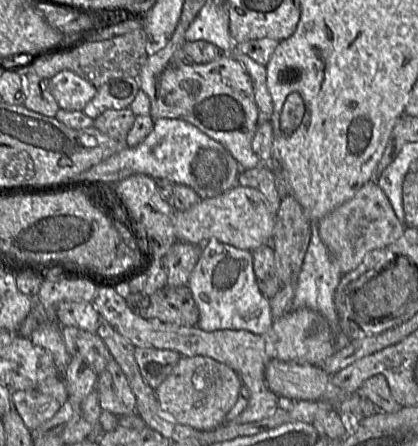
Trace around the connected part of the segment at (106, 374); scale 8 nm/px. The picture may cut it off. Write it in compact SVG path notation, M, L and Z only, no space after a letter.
M113 358L98 375L96 390L102 411L118 417L136 413L136 397L124 372Z

